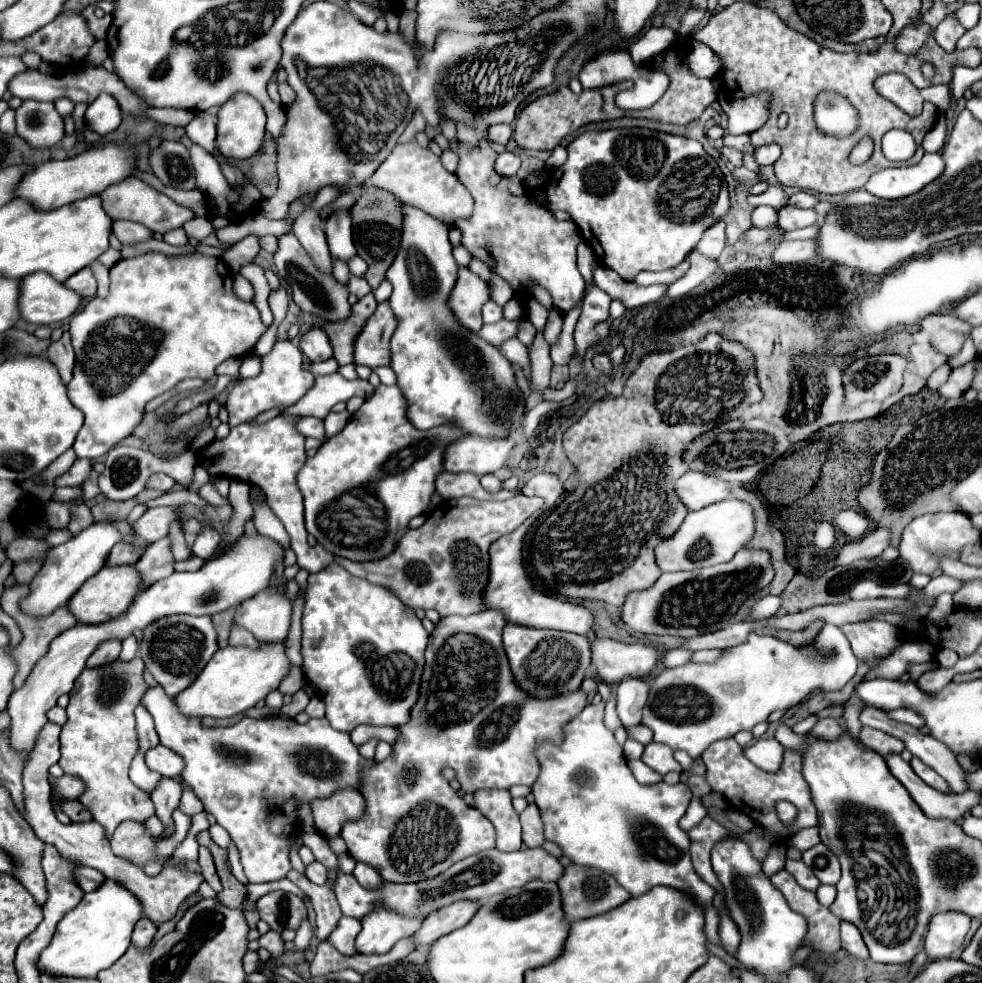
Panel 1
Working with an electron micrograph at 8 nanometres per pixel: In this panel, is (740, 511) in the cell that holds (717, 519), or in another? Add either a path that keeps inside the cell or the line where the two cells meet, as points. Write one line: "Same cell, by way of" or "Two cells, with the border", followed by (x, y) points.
Same cell, by way of (729, 513)

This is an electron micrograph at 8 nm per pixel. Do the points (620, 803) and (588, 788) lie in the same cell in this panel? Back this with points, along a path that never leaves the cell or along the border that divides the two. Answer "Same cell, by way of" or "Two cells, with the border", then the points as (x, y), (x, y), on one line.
Same cell, by way of (603, 790)

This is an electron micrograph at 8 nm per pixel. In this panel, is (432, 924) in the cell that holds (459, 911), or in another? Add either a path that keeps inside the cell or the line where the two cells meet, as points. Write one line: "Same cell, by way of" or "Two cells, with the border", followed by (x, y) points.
Same cell, by way of (446, 922)

